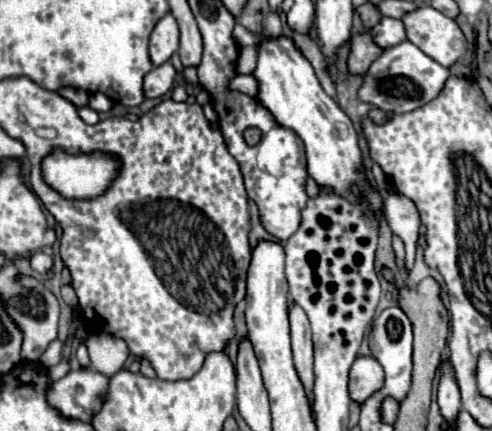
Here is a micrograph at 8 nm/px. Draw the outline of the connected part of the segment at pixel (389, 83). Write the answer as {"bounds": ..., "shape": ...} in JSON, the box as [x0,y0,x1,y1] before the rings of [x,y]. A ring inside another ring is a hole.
{"bounds":[359,40,449,114],"shape":[[[405,40],[393,48],[387,48],[385,54],[371,64],[367,76],[363,78],[359,98],[363,102],[369,102],[369,104],[385,110],[385,112],[403,114],[403,112],[421,108],[427,102],[431,102],[433,98],[437,98],[437,94],[443,90],[447,78],[449,78],[447,68],[443,68],[433,58],[423,54],[409,40]]]}

